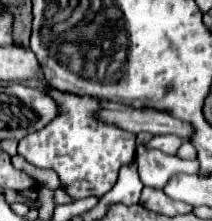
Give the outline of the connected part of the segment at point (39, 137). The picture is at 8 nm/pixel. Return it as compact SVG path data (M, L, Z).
M58 90L50 92L60 106L60 116L18 144L18 154L24 156L30 164L40 168L52 168L58 172L60 182L68 186L68 194L74 200L86 196L104 196L116 182L118 170L122 164L128 164L136 154L136 136L124 132L116 126L96 122L94 112L100 108L94 98L64 94Z

